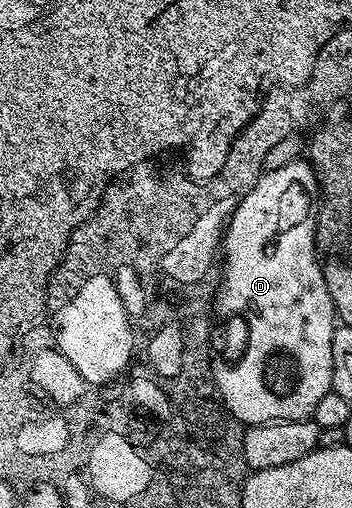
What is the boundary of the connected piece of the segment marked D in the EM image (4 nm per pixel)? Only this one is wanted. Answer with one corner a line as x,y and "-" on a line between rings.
303,160
303,162
286,162
281,166
280,164
274,166
274,173
270,177
266,178
265,182
262,182
261,185
254,185
254,194
250,195
250,198
246,199
246,202
243,202
243,206
238,212
238,216
234,219
234,225
230,230
229,238
229,261
227,262
227,271
226,271
226,281
222,286
222,291
218,294
217,301
222,303
222,305
227,306
233,311
240,312
240,316
247,322
248,328
248,338
247,338
247,347
244,348
243,354
240,356
238,361
235,361
233,364
226,364
220,368
220,377
218,379
219,388
217,393
219,394
220,400
224,403
227,408
230,409
230,415
233,418
238,419
239,422
245,424
246,426
255,426
261,422
279,422
280,420
292,420
293,422
299,422
302,418
309,418
314,413
316,404
320,404
320,399
332,389
334,385
334,369
332,368
332,336
336,329
336,315
334,313
334,305
332,304
332,296
328,292
326,287
326,281
324,280
324,272
322,271
323,263
318,262
318,256
320,256
320,249
315,242
315,217
316,217
316,198
315,195
319,193
319,186
317,176
314,174
314,169
311,166
309,161

